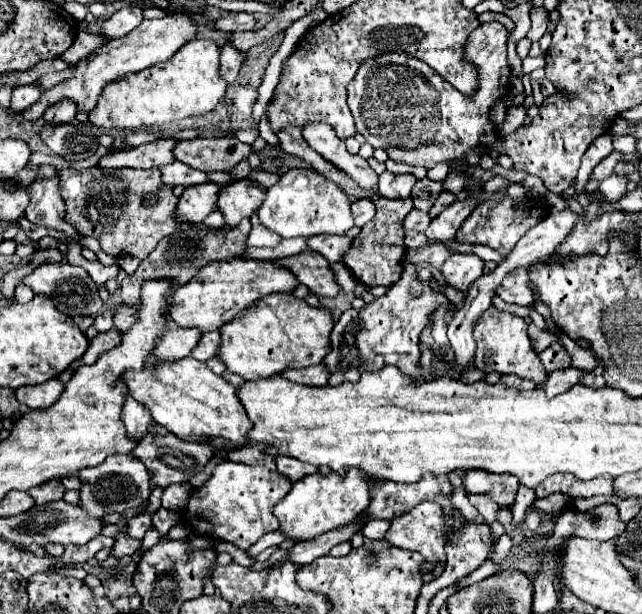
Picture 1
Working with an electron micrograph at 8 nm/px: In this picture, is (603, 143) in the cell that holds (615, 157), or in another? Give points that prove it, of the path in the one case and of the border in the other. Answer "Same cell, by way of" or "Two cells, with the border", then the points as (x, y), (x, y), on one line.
Two cells, with the border (585, 192), (587, 183), (593, 174), (593, 169), (596, 169), (596, 166), (614, 151)

